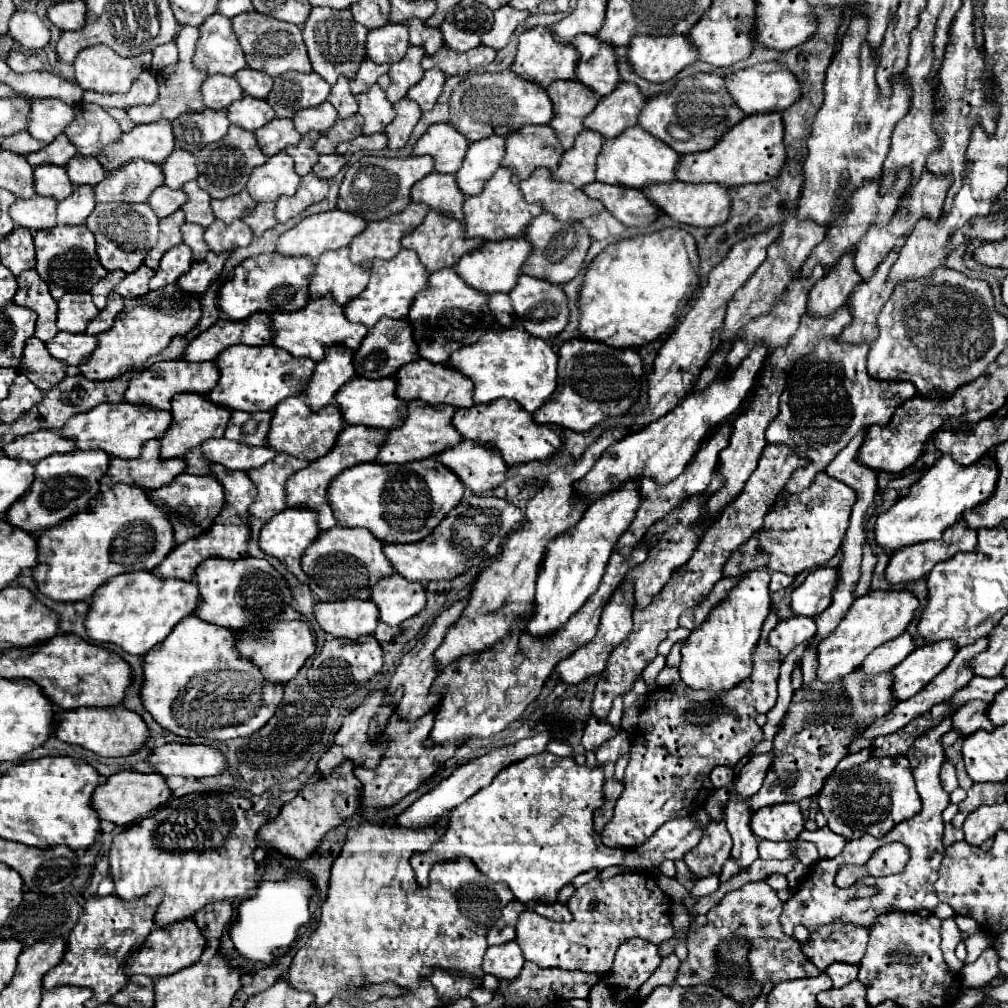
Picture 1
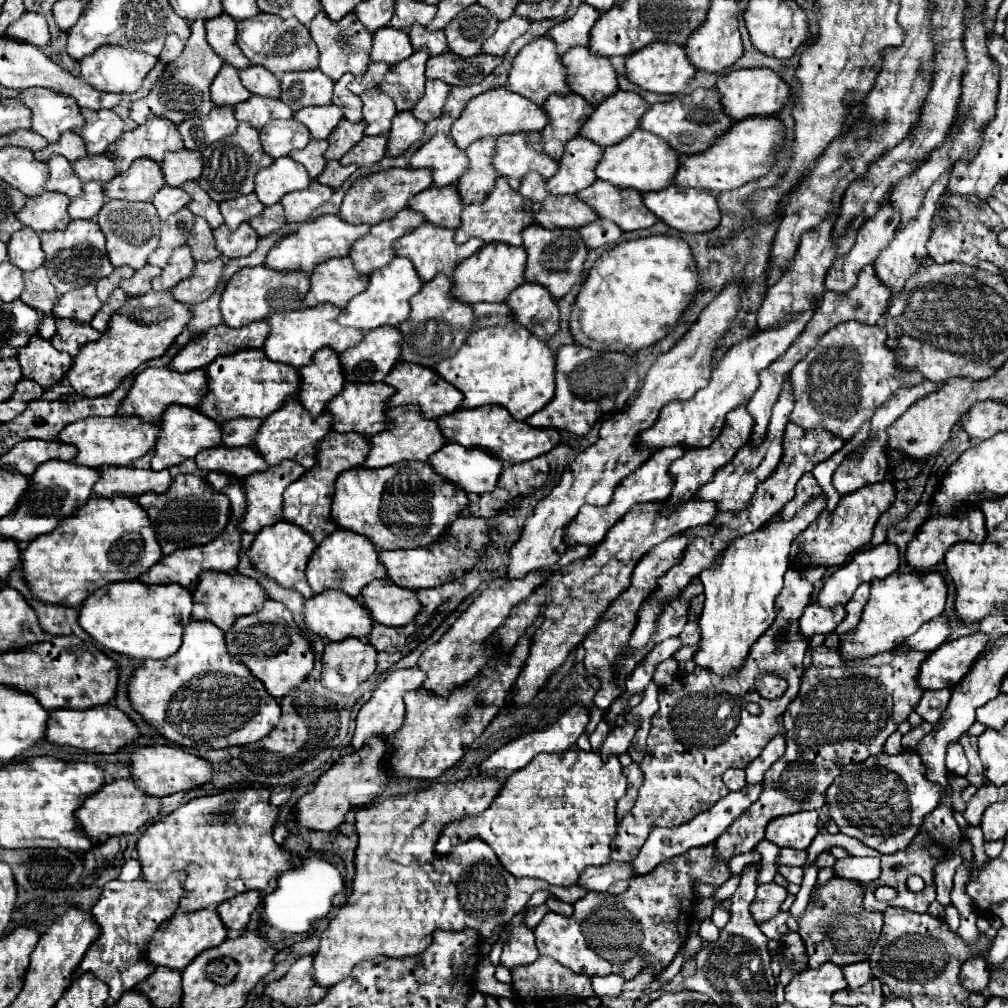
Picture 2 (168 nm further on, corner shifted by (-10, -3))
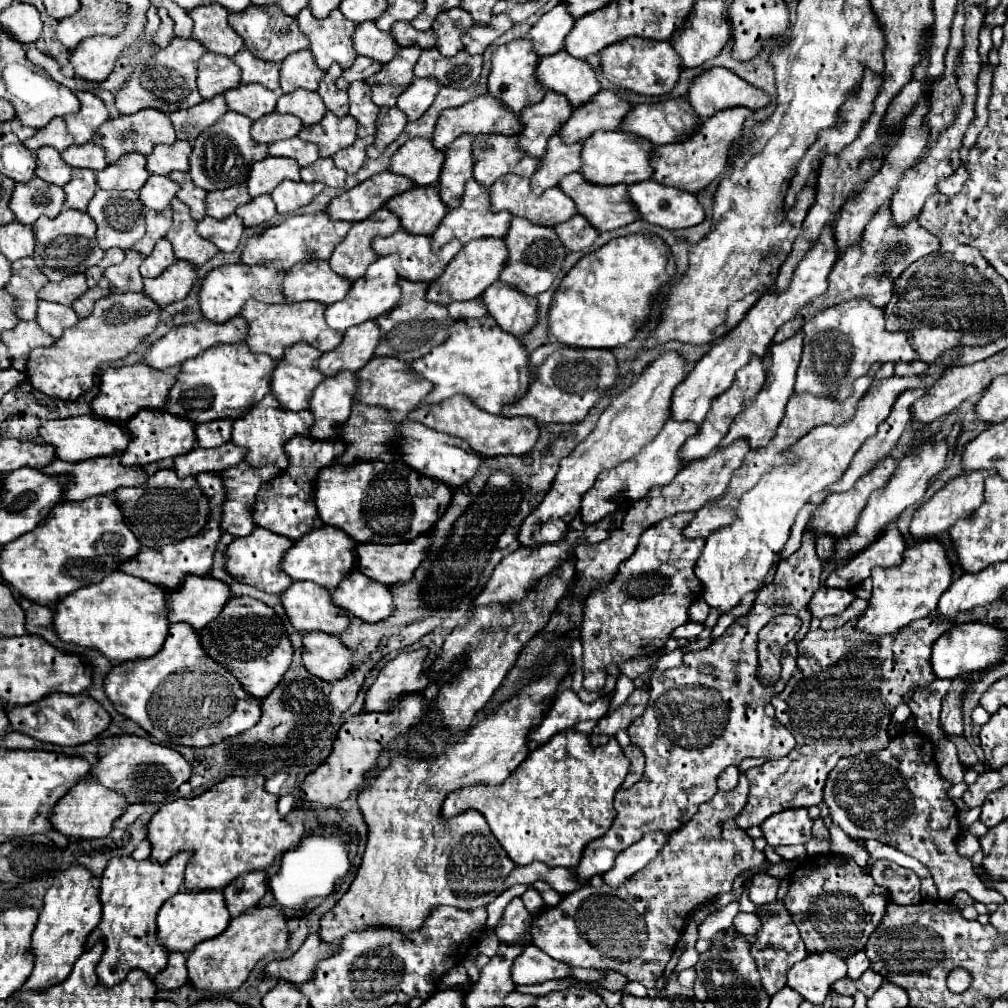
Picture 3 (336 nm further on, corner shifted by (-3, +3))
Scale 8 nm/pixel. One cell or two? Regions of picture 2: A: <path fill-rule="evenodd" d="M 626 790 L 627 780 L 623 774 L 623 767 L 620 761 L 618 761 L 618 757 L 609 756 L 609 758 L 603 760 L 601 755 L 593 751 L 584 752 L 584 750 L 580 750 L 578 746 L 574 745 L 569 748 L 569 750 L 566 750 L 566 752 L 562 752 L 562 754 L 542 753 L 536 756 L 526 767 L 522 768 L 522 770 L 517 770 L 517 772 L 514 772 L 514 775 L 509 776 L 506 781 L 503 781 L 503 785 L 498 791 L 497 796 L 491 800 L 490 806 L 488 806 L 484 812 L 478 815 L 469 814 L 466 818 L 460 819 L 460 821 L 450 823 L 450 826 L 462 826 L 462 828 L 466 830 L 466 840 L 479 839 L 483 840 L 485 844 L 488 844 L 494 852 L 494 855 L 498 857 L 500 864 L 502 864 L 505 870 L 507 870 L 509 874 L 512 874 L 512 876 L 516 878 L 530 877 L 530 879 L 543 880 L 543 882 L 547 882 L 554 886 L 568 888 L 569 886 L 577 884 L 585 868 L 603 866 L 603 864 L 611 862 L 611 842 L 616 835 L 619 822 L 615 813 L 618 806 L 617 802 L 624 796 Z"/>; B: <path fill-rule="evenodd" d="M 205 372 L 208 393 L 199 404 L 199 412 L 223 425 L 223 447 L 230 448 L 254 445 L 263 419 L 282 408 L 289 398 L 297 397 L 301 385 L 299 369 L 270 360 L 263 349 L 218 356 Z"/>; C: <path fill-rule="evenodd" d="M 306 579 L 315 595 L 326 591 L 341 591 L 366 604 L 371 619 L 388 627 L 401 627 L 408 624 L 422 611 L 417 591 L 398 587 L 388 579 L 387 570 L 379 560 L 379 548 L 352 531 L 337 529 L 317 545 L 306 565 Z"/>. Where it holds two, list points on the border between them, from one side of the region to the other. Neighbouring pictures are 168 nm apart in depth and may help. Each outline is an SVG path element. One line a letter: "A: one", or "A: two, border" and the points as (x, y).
A: one
B: two, border (262, 419), (253, 416), (242, 416), (230, 419), (222, 424)
C: two, border (387, 578), (373, 579), (361, 591), (363, 600)

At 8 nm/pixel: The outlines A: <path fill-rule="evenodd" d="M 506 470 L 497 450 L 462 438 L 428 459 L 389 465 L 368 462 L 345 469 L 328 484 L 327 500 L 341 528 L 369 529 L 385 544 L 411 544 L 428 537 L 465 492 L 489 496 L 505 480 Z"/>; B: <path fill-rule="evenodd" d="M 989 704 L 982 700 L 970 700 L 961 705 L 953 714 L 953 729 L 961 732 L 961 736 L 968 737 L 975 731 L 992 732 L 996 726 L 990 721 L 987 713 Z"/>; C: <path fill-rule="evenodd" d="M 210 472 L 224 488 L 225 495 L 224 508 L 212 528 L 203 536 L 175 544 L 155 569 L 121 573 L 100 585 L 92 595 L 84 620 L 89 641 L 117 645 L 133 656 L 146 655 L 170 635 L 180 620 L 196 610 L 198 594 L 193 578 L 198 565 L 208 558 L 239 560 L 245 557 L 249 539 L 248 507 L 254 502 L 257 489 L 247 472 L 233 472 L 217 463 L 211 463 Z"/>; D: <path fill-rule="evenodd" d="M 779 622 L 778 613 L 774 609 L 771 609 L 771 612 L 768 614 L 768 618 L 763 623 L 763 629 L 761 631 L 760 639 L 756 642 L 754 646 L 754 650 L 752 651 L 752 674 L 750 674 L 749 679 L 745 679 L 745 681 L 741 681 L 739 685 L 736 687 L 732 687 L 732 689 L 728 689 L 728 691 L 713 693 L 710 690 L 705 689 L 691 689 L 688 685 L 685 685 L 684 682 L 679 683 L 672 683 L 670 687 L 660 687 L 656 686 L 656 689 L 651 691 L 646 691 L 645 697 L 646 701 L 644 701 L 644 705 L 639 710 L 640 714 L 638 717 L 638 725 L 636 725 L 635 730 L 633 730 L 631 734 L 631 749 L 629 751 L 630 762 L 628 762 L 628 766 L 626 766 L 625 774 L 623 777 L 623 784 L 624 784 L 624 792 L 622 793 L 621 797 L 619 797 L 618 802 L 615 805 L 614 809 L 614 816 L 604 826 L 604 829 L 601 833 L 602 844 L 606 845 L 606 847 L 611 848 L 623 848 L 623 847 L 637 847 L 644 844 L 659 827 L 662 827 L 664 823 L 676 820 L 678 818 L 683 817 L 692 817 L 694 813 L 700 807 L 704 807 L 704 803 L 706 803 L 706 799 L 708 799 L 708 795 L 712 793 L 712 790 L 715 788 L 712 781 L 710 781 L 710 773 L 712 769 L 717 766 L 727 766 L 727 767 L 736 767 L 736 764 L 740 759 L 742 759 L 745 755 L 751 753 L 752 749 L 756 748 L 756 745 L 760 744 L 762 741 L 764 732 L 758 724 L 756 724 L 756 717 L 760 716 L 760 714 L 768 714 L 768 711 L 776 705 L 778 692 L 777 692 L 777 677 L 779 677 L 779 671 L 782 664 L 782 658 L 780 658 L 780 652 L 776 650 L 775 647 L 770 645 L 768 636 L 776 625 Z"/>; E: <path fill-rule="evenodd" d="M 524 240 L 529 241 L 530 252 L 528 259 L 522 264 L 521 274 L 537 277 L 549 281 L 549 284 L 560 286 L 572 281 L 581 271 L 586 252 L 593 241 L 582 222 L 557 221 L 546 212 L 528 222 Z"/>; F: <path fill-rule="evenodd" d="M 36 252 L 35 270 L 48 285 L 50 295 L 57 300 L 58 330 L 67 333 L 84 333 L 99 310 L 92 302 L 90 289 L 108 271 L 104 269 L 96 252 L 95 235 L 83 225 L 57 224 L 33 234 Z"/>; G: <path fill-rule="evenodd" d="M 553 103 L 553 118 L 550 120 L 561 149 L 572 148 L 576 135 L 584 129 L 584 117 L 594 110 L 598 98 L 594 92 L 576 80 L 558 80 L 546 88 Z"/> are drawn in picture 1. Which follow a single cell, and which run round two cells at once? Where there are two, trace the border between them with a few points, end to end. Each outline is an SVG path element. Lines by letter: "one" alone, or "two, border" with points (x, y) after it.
A: two, border (434, 458), (446, 466), (468, 490)
B: one
C: two, border (150, 571), (163, 578), (180, 578), (192, 582)
D: one
E: one
F: two, border (89, 292), (66, 292), (57, 300)
G: one

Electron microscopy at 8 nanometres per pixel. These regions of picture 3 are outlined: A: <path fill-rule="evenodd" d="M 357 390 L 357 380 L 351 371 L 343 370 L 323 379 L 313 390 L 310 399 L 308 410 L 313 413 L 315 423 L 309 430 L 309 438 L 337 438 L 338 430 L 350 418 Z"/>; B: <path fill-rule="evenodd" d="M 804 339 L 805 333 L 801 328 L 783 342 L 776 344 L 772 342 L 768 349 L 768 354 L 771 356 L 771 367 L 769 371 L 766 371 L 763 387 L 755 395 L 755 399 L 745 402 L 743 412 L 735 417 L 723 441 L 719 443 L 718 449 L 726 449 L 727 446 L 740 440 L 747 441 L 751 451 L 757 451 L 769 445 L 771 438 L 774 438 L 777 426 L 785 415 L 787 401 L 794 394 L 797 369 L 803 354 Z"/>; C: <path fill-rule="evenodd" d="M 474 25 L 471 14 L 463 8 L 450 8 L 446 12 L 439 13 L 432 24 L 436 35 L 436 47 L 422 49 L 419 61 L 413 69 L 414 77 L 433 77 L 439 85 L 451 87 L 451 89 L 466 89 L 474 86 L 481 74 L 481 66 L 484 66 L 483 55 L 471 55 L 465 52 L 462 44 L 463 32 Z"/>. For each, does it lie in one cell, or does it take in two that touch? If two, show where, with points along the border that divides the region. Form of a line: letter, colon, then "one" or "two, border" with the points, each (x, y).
A: one
B: one
C: two, border (435, 47), (445, 56), (455, 55), (463, 49)

